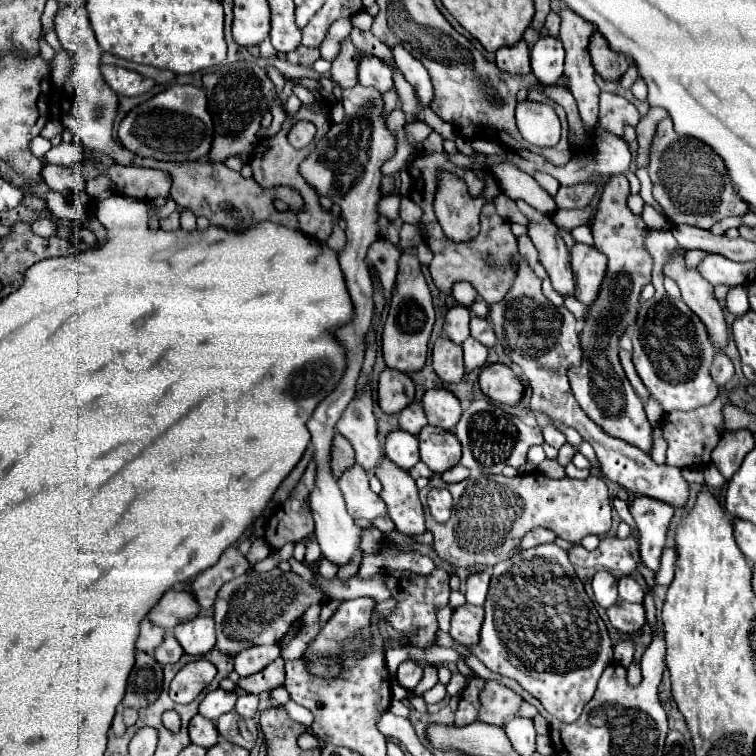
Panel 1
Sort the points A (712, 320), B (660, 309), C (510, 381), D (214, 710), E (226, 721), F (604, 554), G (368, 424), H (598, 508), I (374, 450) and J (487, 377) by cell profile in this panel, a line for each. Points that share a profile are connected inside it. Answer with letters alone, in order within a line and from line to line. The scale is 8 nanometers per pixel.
A
B
C J
D
E
F
G I
H

